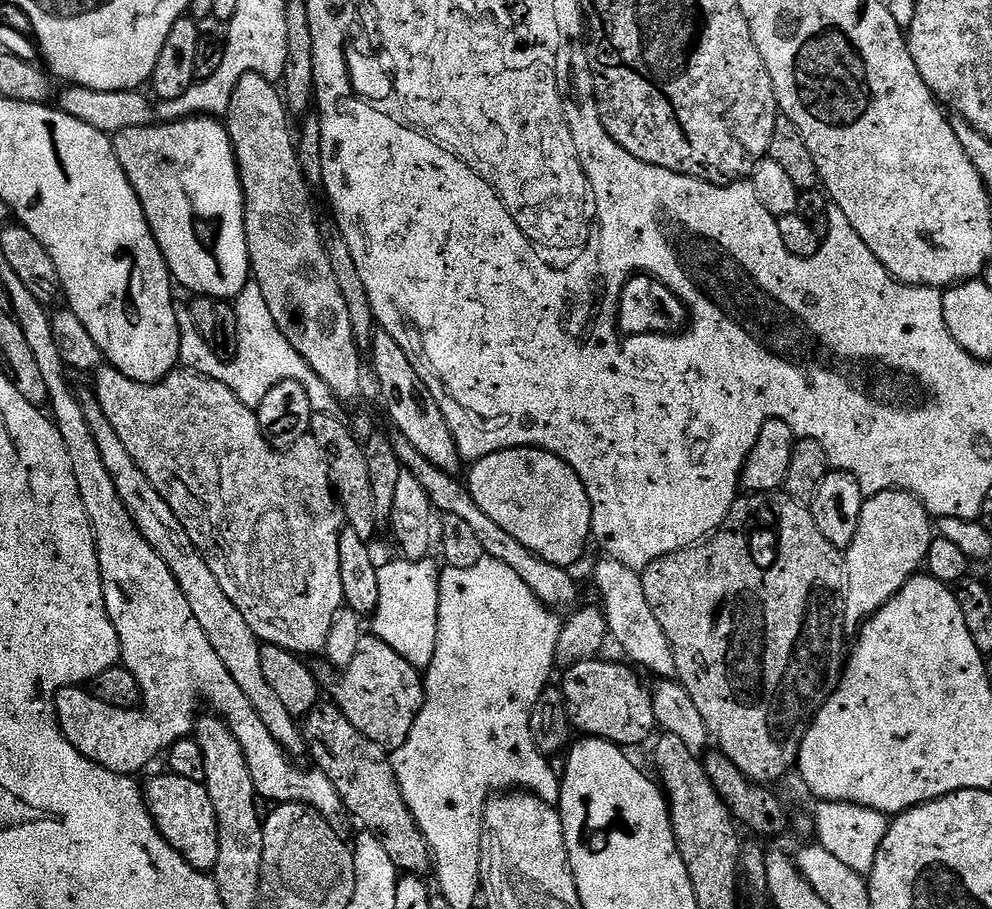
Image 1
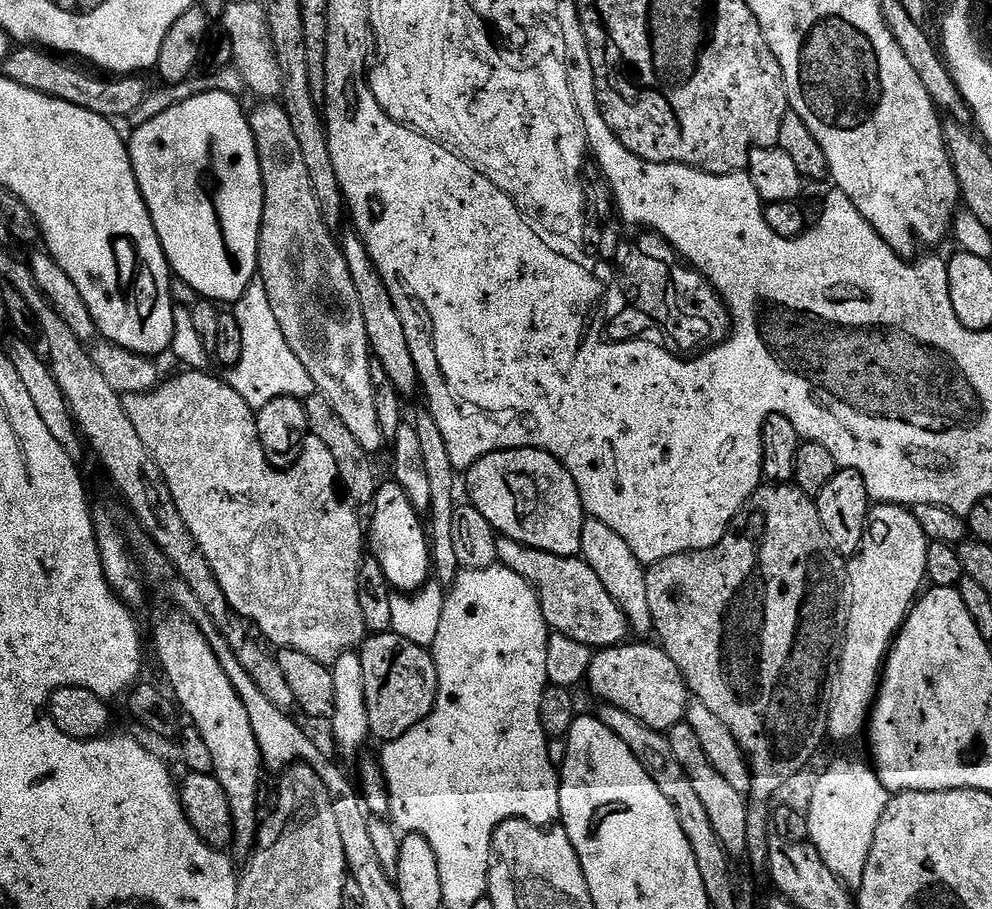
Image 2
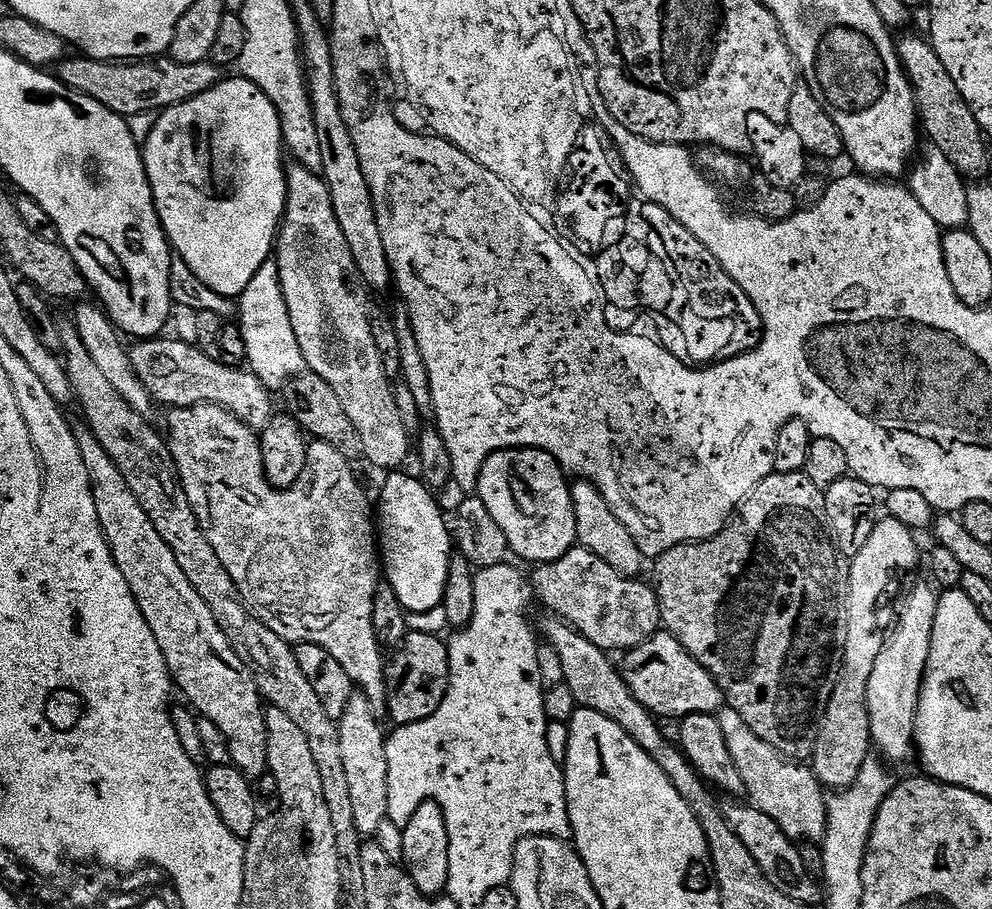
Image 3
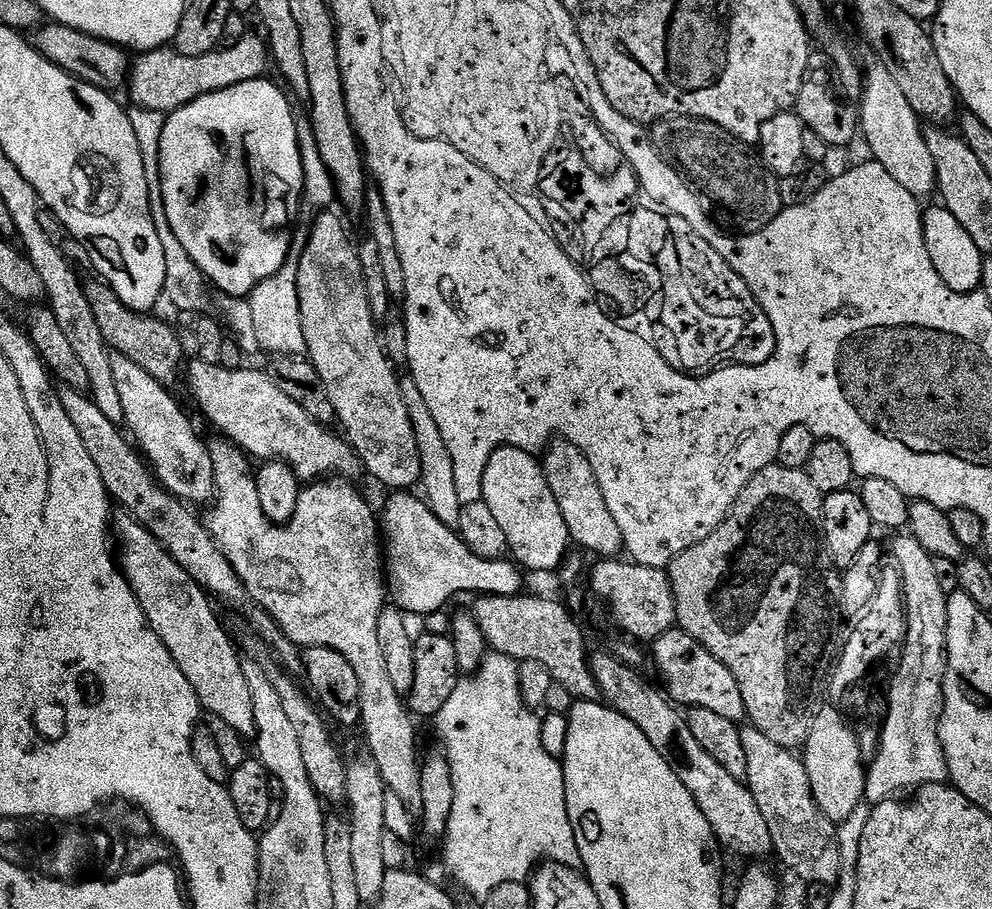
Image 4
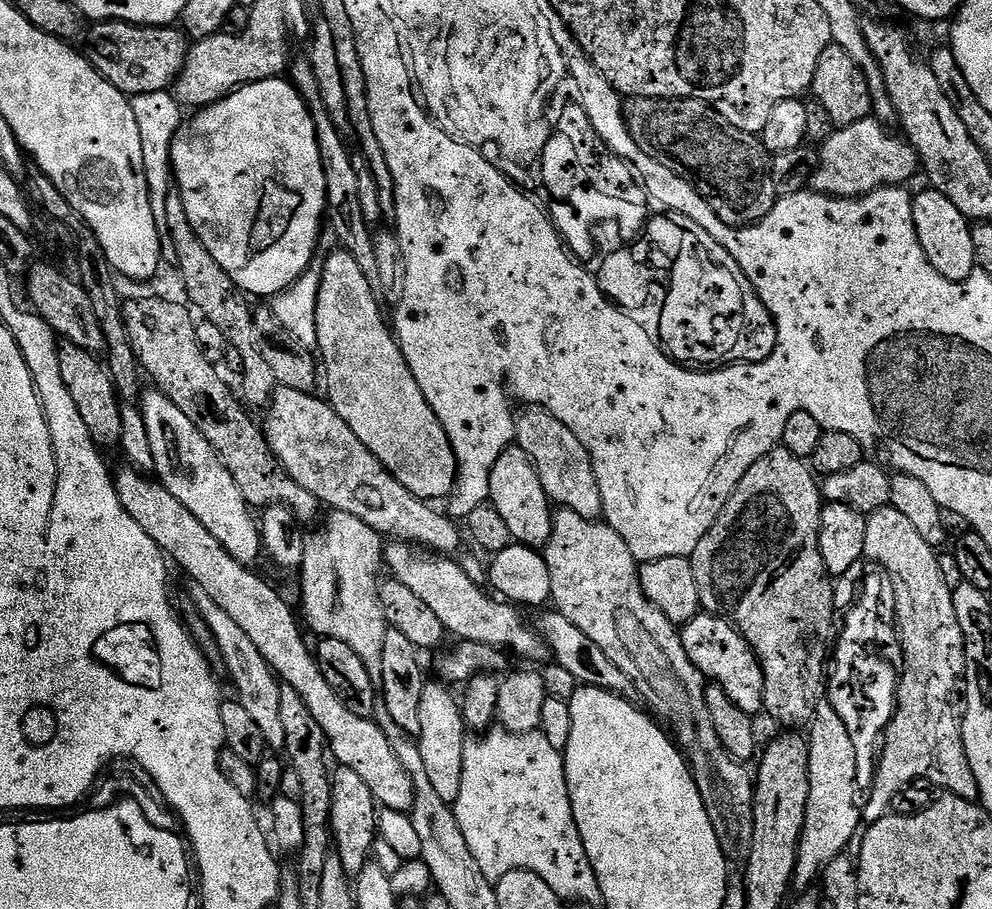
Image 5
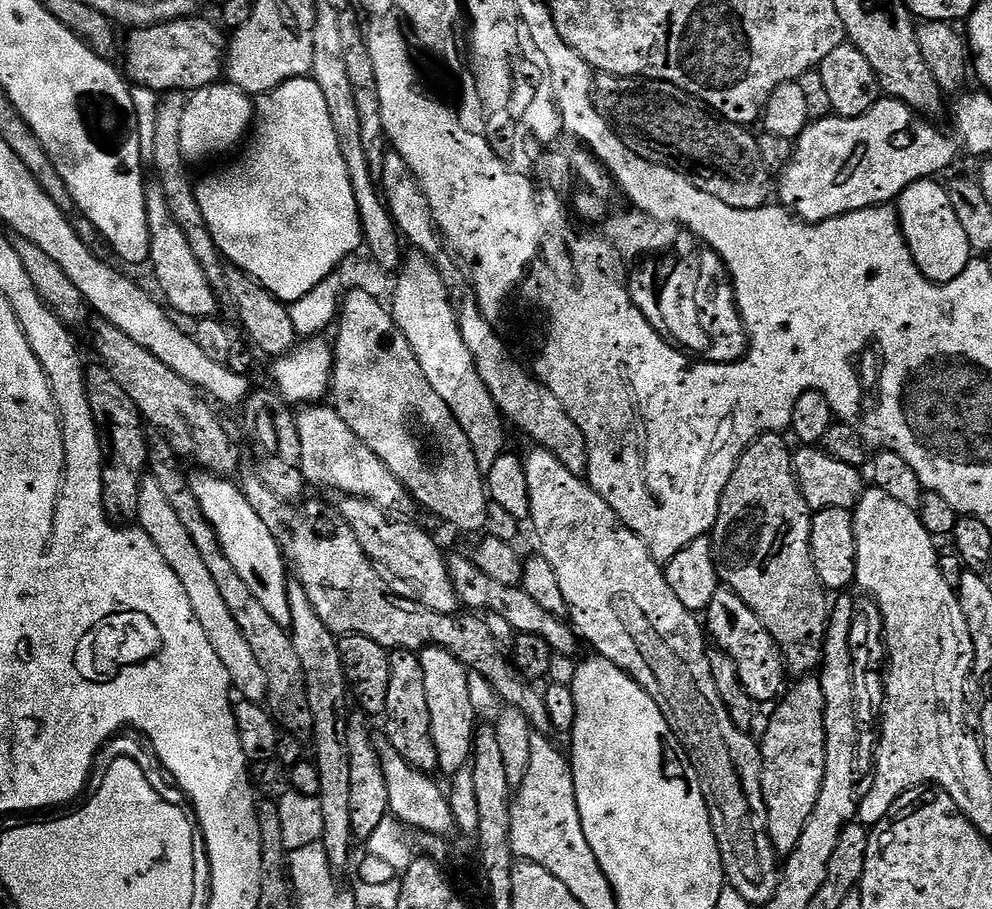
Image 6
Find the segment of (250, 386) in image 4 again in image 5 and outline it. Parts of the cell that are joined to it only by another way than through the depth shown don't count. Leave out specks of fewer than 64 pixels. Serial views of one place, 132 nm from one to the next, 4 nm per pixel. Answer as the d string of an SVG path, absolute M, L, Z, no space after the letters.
M277 387L267 409L268 421L263 421L262 431L290 478L310 490L321 505L328 507L329 504L329 509L362 518L366 526L385 538L411 542L436 554L456 554L452 552L460 548L461 525L443 511L435 512L429 501L410 494L410 490L358 442L358 434L338 418L327 399L318 397L310 392Z

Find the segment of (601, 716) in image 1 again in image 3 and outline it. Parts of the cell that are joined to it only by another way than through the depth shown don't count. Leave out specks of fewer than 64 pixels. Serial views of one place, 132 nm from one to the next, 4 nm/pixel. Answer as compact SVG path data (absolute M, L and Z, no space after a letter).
M666 630L657 632L646 642L631 649L623 660L622 675L630 694L657 718L716 714L724 704L724 696L711 674Z

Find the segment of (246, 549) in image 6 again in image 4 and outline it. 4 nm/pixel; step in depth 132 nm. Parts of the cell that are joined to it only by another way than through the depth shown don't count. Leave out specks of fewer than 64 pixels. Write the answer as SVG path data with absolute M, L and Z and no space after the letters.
M112 352L111 355L110 367L118 395L122 398L124 424L131 439L148 461L157 481L167 492L189 505L207 505L214 492L208 444L200 441L191 418L180 409L179 402L168 393L171 391L165 385L159 384L153 376L146 374L142 366L130 362L130 358L117 352Z

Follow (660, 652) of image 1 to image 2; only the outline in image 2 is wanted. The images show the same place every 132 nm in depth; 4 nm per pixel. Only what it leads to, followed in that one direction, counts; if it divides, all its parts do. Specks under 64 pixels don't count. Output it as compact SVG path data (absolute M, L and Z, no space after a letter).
M585 519L582 526L582 546L580 547L580 556L598 574L598 579L602 581L602 586L606 586L606 594L618 602L622 614L626 614L628 627L637 637L648 638L653 635L652 615L650 614L650 601L646 594L646 578L648 577L645 565L634 558L634 550L626 546L622 534L614 534L606 522Z

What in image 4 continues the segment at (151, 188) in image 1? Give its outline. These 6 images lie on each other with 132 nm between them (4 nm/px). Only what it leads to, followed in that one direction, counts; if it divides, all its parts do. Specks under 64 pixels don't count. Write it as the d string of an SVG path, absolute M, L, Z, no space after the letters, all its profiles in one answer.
M261 78L242 82L238 86L230 86L226 90L203 95L202 98L180 107L176 112L169 113L164 120L165 129L162 130L160 148L162 201L165 202L170 227L207 283L213 289L216 287L218 291L224 292L225 297L247 298L252 295L252 291L259 284L266 282L266 278L270 278L274 274L278 274L278 270L282 270L291 246L294 217L299 210L300 196L303 194L302 154L299 150L298 130L296 129L298 116L297 113L292 113L292 104L288 101L289 93L268 79Z

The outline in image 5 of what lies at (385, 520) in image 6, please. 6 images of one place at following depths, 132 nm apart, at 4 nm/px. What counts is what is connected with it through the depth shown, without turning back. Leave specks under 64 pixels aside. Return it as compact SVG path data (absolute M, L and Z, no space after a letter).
M392 542L384 550L384 564L387 571L388 568L392 571L389 572L391 579L414 590L414 594L418 594L418 598L422 598L422 602L430 606L430 611L438 617L438 622L442 622L449 637L456 636L457 641L469 640L507 650L513 657L521 656L524 660L547 661L550 656L548 644L533 625L532 628L528 625L527 618L523 616L525 613L511 602L505 602L495 595L487 596L472 581L471 574L452 560L455 559L444 554L417 551L408 542Z

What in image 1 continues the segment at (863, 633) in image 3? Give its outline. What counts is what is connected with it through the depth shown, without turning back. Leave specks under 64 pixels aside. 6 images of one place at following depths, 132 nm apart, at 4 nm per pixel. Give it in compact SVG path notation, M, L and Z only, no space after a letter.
M891 488L867 497L862 506L862 518L858 518L858 534L854 534L854 542L846 549L844 556L844 575L846 587L844 590L844 626L848 630L859 629L867 620L906 582L911 576L917 575L925 567L930 550L930 542L934 539L934 520L924 508L924 503L910 492L903 492L900 488Z

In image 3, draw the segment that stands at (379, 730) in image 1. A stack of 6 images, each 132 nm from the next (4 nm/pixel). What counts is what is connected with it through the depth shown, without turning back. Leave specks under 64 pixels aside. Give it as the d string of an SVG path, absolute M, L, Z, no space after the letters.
M409 631L404 638L401 647L395 649L396 656L387 661L384 670L384 682L386 684L386 716L393 720L393 725L403 726L413 724L414 722L422 722L426 718L430 718L430 714L434 714L434 710L438 710L438 706L442 706L442 698L446 698L448 693L448 679L450 678L450 662L448 661L447 643L439 635L431 636L425 632Z

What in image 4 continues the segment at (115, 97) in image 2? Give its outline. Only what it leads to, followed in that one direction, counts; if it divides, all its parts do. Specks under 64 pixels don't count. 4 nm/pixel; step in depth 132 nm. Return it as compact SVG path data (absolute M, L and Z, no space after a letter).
M253 34L242 37L232 48L221 46L216 51L201 56L184 56L172 46L155 48L153 52L135 57L126 92L132 95L131 103L135 107L169 114L203 95L214 94L215 91L226 90L242 82L261 79L265 75L264 67L269 67L269 56L265 41L261 37L259 40Z

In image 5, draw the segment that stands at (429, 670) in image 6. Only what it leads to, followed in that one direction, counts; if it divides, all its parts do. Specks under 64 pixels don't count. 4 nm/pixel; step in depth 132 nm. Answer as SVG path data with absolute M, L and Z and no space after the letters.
M443 682L425 683L422 690L422 706L418 709L418 743L422 754L422 763L426 766L426 775L434 785L434 790L442 802L455 805L462 790L462 762L466 743L466 725L463 718L461 701L451 687Z

